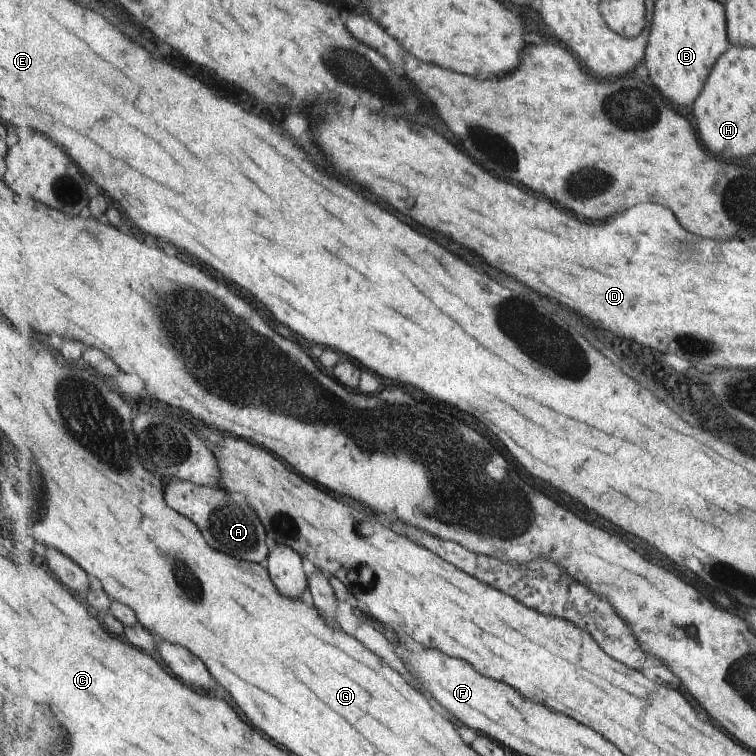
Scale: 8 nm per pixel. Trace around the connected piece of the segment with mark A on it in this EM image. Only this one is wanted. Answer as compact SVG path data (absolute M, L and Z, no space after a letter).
M172 479L165 483L165 490L167 490L169 506L179 514L191 518L199 526L199 530L203 530L207 542L211 542L211 546L215 546L217 550L235 554L237 558L249 562L263 562L269 556L265 526L257 516L257 512L251 506L247 506L247 502L245 504L235 502L221 487L198 485L179 479Z

